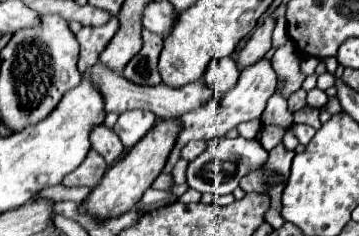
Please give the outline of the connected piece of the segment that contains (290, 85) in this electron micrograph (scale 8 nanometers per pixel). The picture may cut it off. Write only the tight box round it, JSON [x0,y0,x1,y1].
[271,41,305,99]

